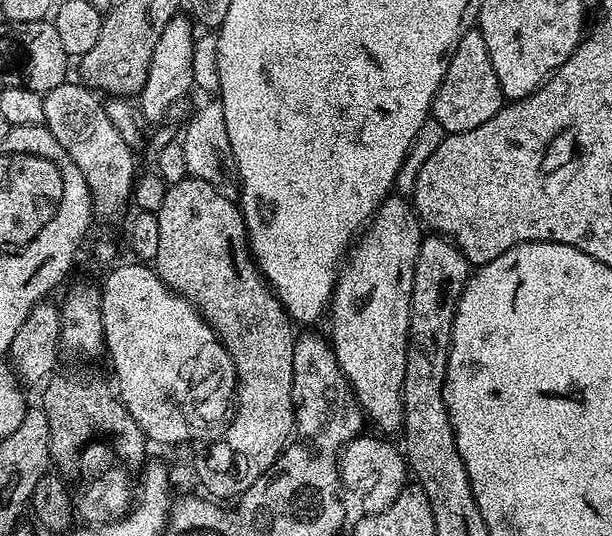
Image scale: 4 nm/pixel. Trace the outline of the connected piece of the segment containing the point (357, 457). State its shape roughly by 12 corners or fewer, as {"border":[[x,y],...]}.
{"border":[[361,434],[338,453],[348,515],[390,507],[409,477],[402,451]]}

